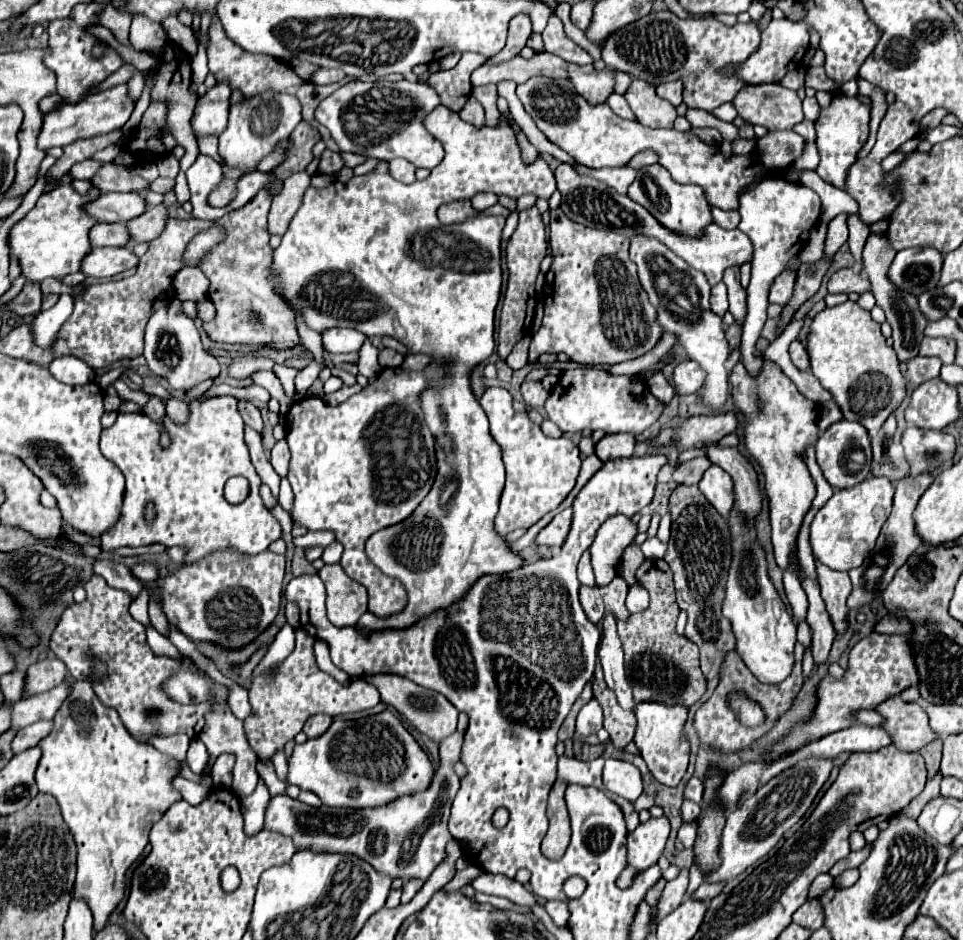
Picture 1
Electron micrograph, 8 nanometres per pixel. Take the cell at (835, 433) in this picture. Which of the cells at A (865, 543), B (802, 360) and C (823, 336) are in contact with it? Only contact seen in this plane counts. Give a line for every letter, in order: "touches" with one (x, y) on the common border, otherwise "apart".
A: touches (854, 485)
B: apart
C: touches (862, 426)

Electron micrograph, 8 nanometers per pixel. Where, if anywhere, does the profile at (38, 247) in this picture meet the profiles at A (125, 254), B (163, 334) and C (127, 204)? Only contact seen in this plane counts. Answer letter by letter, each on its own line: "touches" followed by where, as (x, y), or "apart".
A: touches (83, 258)
B: apart
C: touches (87, 212)

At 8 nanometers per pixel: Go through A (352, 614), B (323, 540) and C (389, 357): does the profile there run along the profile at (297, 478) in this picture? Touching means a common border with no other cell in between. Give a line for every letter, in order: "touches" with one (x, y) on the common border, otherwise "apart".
A: touches (358, 582)
B: touches (324, 529)
C: touches (391, 367)

